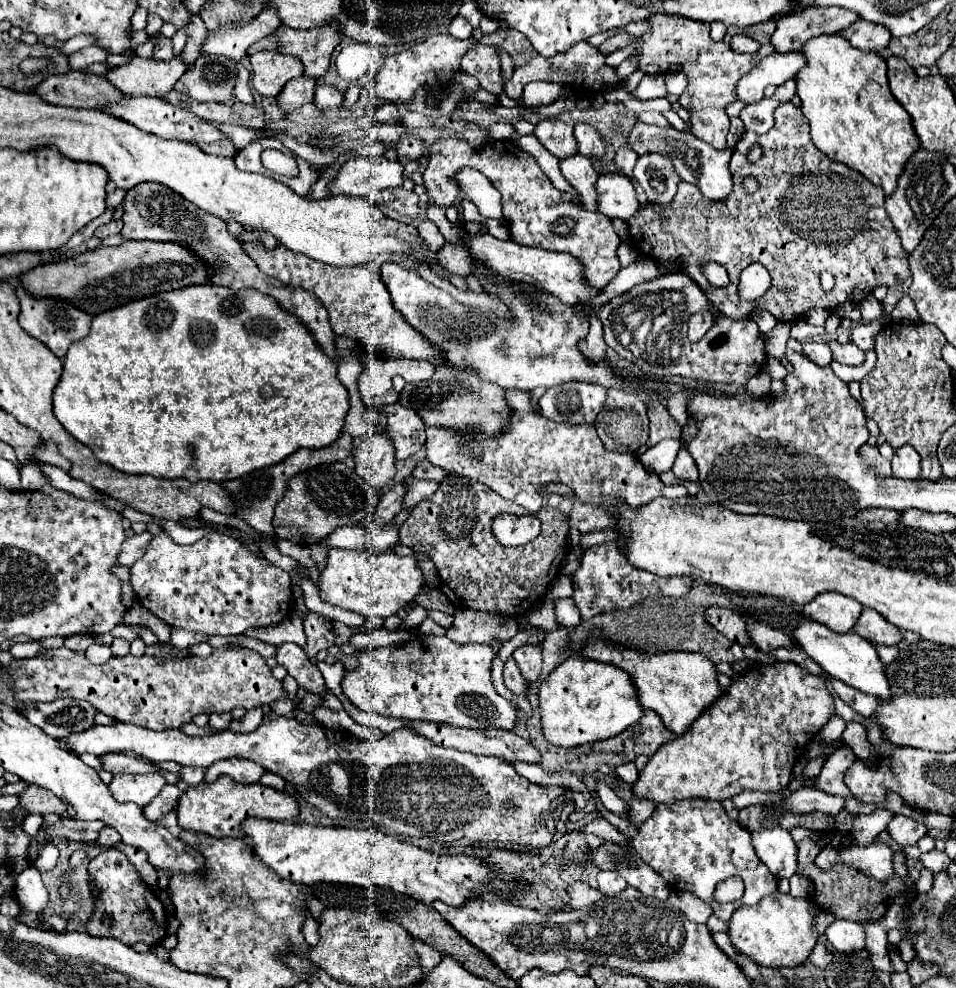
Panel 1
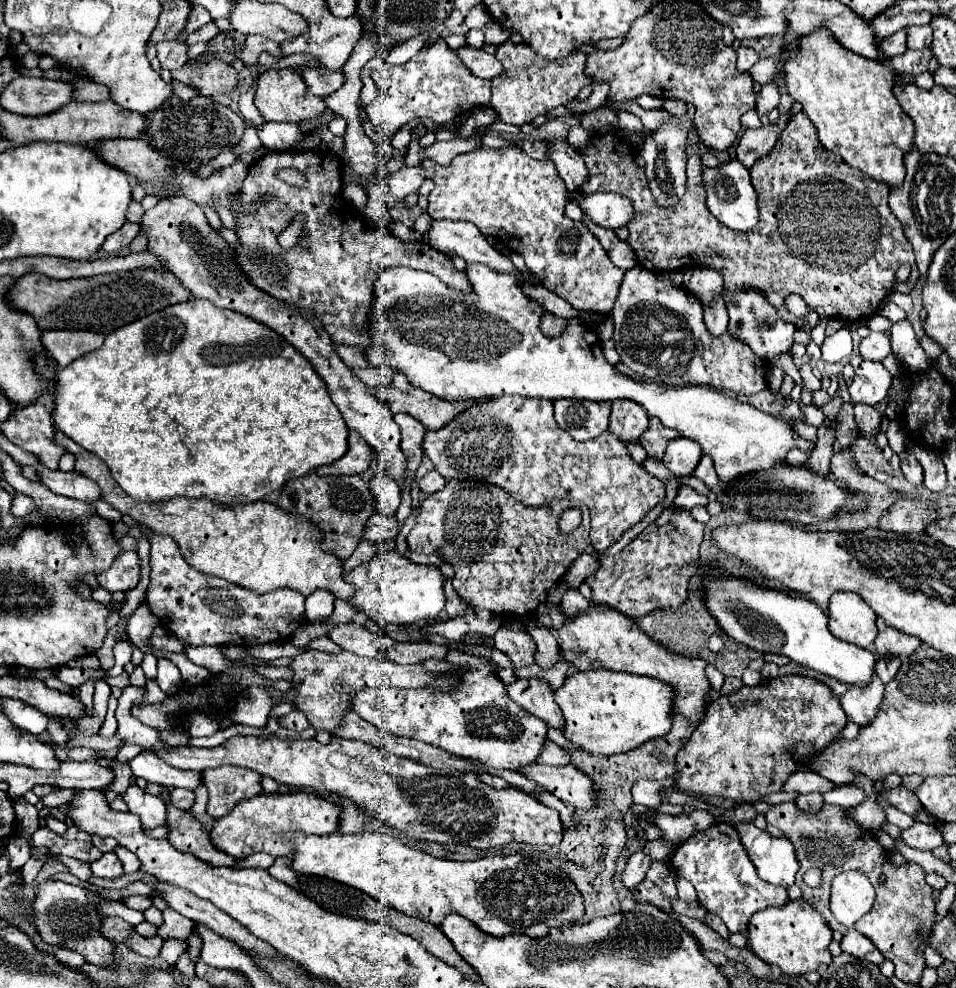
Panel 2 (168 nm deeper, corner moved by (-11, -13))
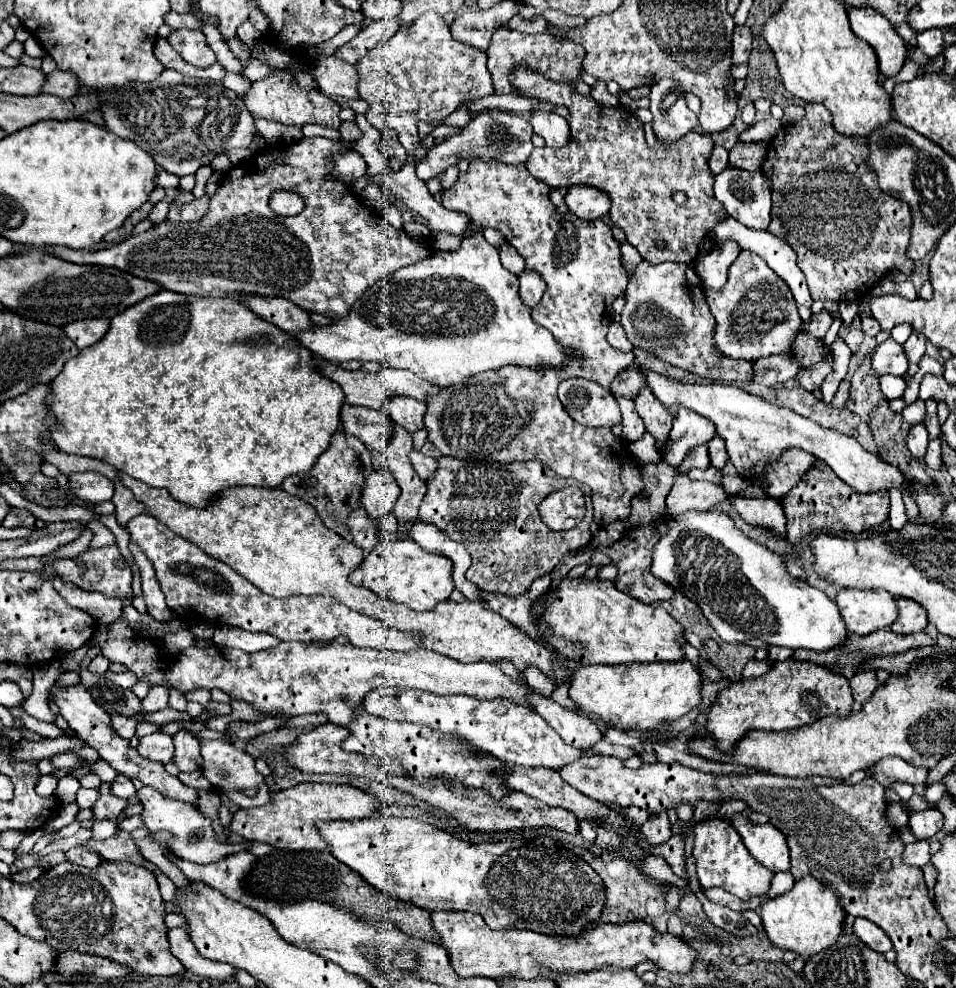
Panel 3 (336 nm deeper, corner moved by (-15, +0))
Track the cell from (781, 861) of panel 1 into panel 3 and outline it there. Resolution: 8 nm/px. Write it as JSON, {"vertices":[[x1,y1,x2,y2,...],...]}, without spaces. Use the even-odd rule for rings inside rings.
{"vertices":[[737,813,731,819,731,825,737,829,741,835,745,847,749,853,769,871,789,871,789,847,785,841,785,835,771,827,769,823,765,825,755,825,751,823,749,817]]}

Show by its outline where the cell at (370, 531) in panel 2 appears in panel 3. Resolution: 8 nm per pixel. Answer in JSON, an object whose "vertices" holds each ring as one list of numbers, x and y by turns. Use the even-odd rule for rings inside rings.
{"vertices":[[357,507,349,519,347,525,351,529,351,539,353,543,357,543,361,549,375,549,379,545,379,523,377,519,371,519,363,507]]}

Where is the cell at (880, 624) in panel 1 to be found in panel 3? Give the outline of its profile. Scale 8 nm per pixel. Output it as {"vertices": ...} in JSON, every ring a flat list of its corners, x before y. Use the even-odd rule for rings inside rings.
{"vertices":[[899,597,895,603,899,607,899,615,897,615,895,623,891,625,891,631,895,631,897,635,901,635,901,633,909,635,909,633,917,633,917,631,925,629,927,615,921,605,917,605,911,599,903,599,903,597]]}

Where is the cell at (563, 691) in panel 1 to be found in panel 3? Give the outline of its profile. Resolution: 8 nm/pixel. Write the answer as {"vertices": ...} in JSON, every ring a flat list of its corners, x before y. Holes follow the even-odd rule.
{"vertices":[[685,659,681,663,581,665,571,675,569,697,583,713,597,715,607,727,621,731,655,731,683,717,701,703,701,677]]}

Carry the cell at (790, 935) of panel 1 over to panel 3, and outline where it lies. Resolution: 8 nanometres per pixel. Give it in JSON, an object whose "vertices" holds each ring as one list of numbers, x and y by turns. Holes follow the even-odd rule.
{"vertices":[[811,875,799,879,791,891,765,901,761,907,761,921,769,941,775,947,793,951,801,957,817,955,831,947,843,931,843,917,845,913,837,903,835,893]]}

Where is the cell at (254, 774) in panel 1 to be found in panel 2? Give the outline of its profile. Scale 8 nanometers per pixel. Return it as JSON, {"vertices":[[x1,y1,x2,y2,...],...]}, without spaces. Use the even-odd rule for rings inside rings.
{"vertices":[[217,766,201,772,203,784,209,792,207,814,213,818,227,816,241,800,263,792,261,774,239,766]]}

